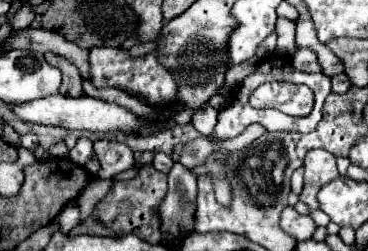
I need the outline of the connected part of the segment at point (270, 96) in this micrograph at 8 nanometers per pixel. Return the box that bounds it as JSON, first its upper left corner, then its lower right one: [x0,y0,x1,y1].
[250,82,302,114]

